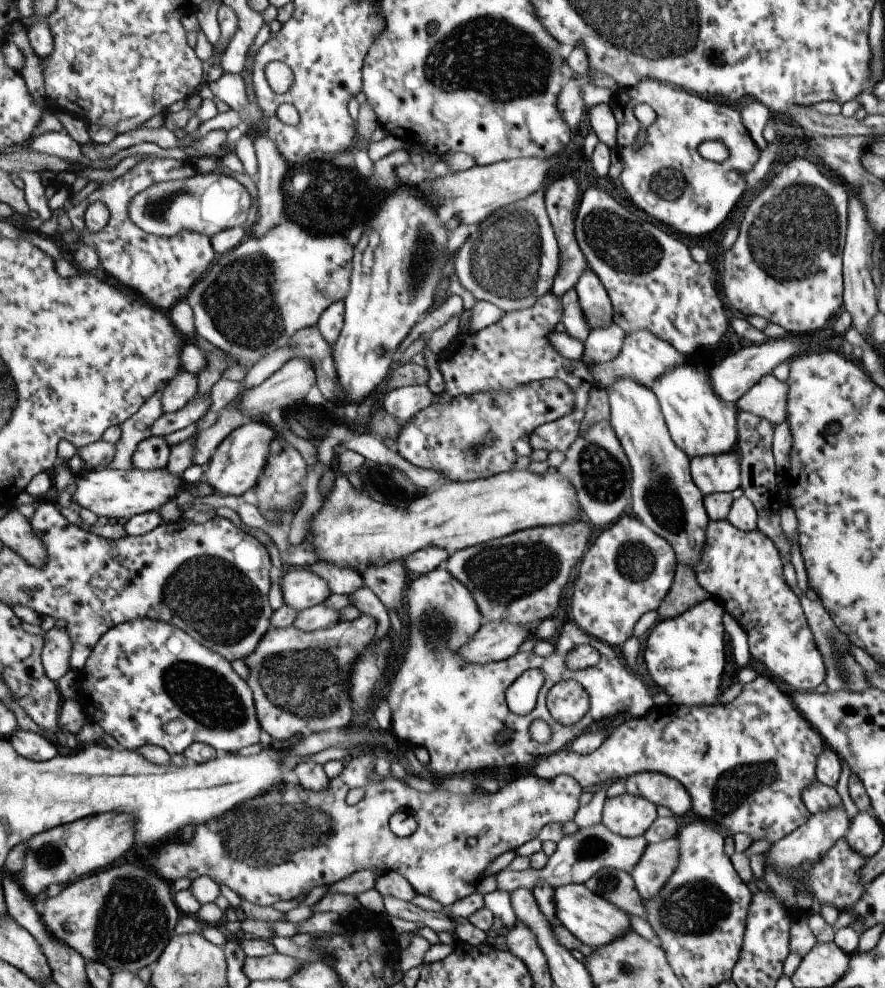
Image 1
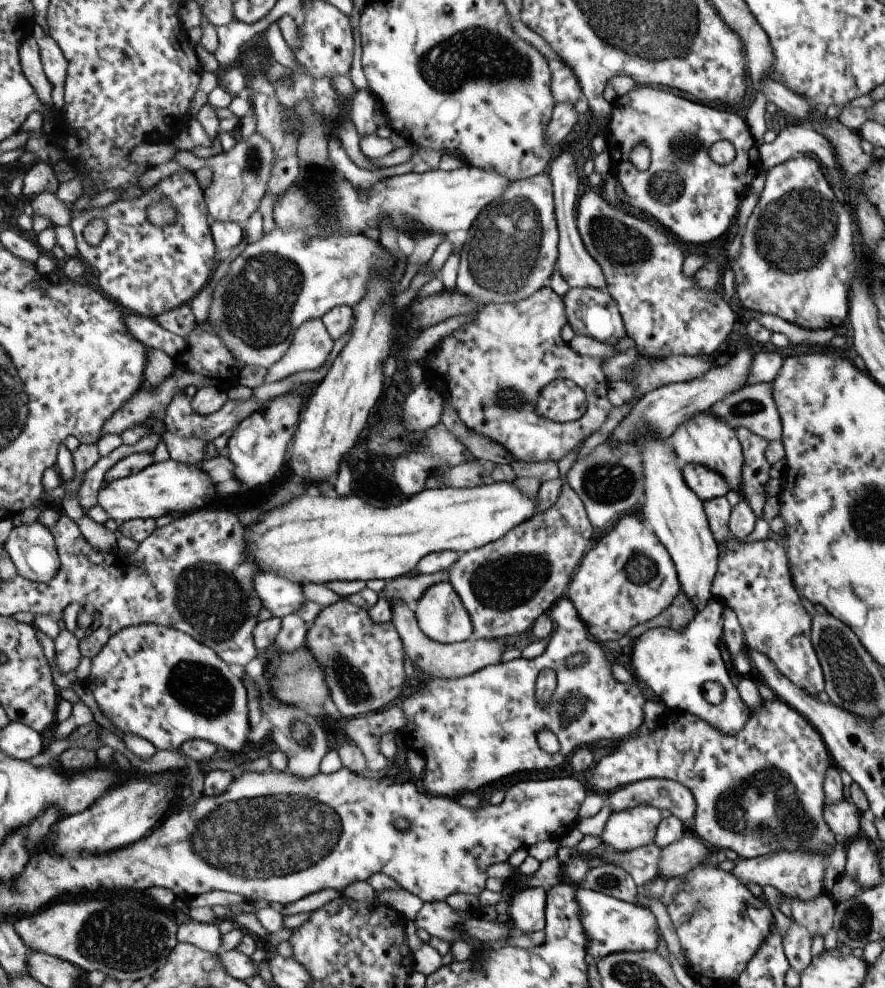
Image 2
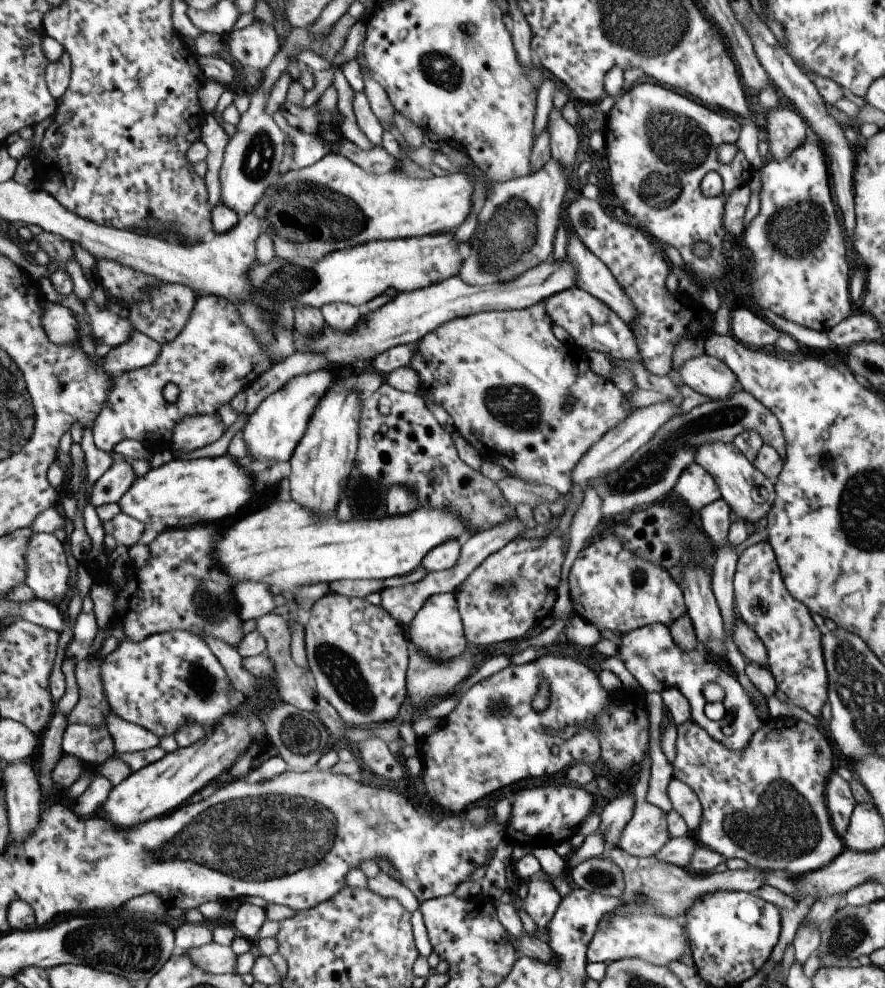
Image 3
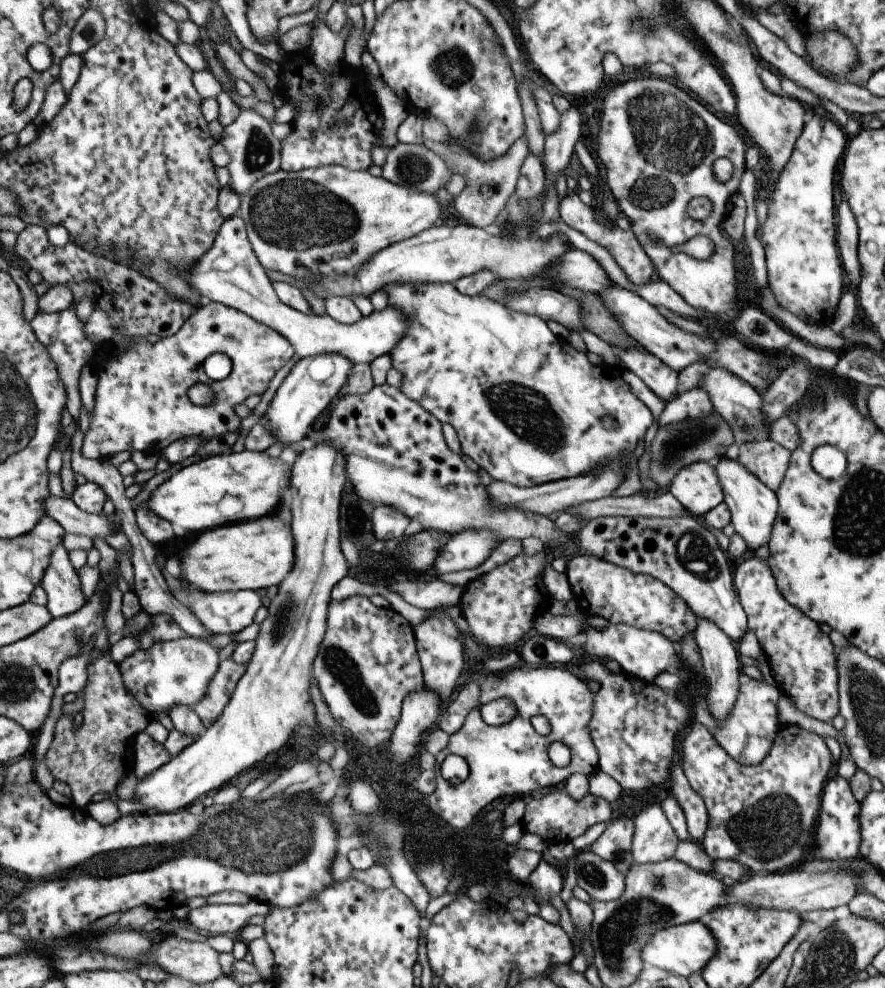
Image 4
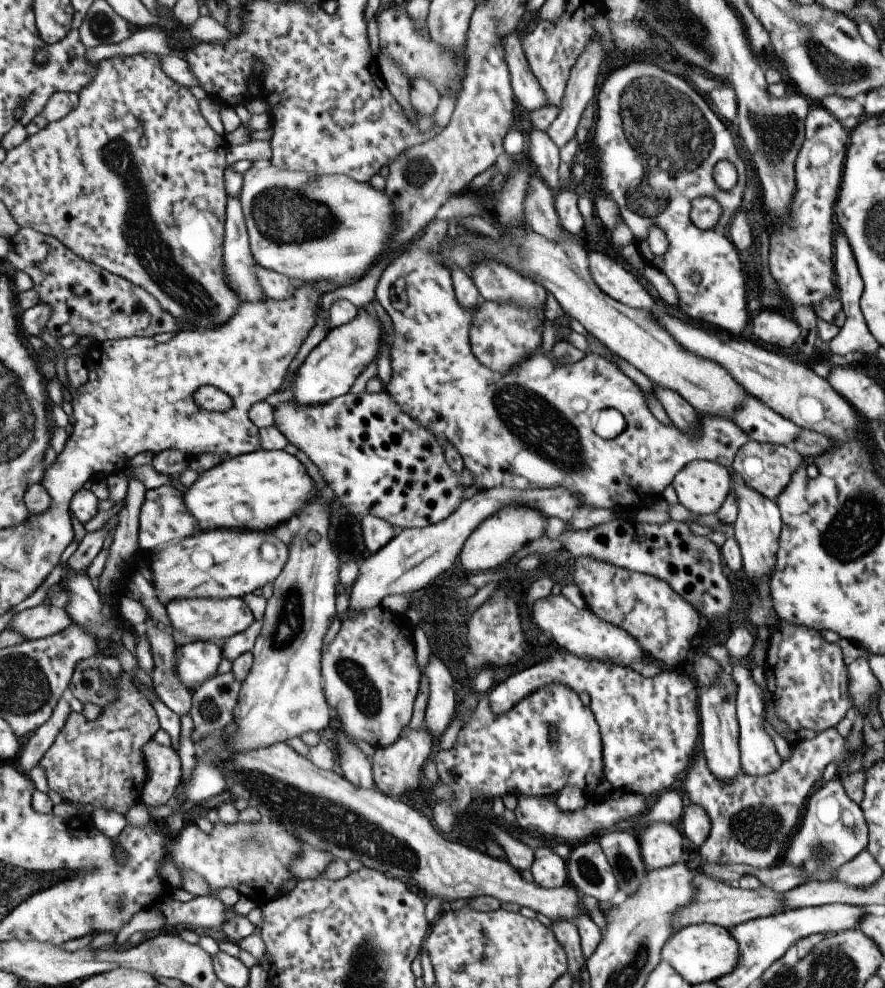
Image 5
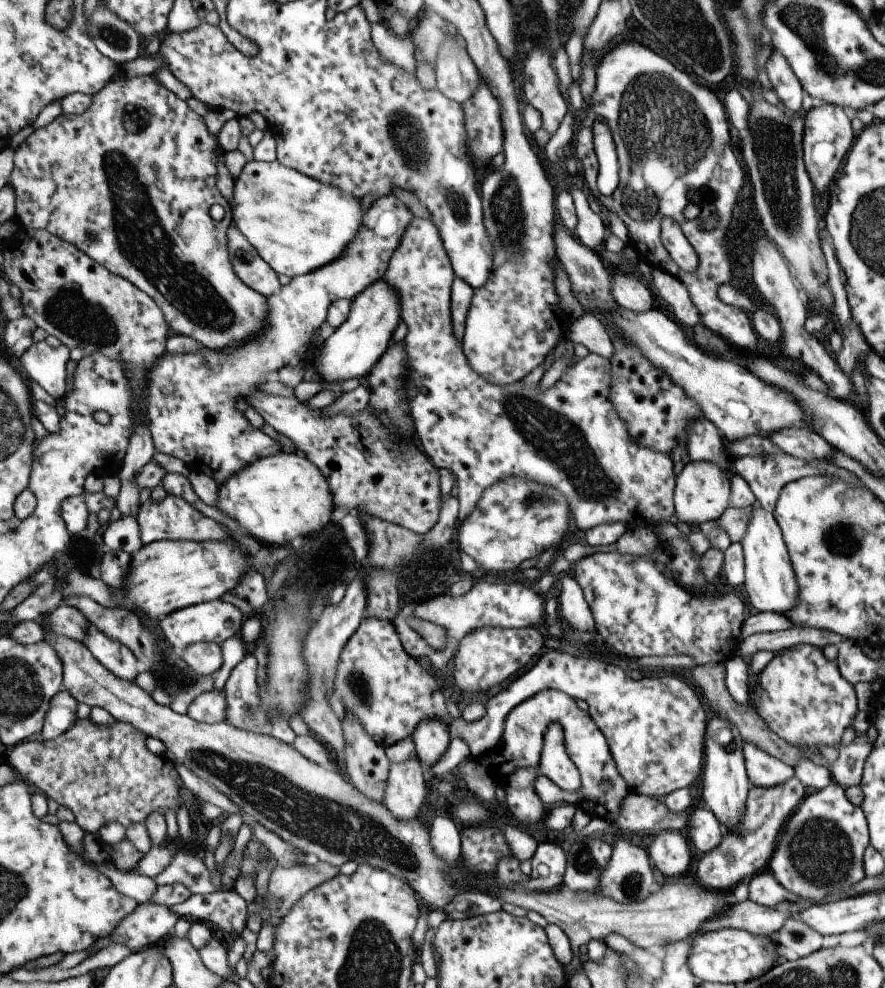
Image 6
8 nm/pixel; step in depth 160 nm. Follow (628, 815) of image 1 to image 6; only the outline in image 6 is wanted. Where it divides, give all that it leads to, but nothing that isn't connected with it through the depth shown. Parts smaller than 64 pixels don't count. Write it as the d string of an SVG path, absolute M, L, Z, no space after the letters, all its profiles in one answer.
M659 831L646 848L648 859L657 877L685 876L689 866L689 848L684 833Z

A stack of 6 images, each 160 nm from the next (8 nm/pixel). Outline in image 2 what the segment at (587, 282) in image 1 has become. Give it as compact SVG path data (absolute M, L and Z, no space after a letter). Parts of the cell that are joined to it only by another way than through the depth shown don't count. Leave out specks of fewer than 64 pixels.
M567 289L561 296L564 306L566 323L571 327L575 335L589 336L603 344L615 345L618 340L626 337L626 332L616 307L616 302L599 289Z

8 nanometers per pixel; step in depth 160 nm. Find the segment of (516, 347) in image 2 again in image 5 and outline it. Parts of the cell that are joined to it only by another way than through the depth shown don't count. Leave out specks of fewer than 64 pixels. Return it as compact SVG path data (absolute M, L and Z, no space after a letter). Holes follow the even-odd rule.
M433 219L425 228L424 233L416 238L406 251L403 251L398 257L395 257L383 270L375 289L375 299L382 305L385 311L390 314L396 330L396 339L392 344L392 377L390 383L386 386L386 390L391 396L411 414L415 420L419 421L426 429L429 429L444 448L448 445L455 447L463 457L464 465L471 474L472 481L478 484L478 492L486 491L495 487L505 487L508 489L519 489L520 491L533 489L554 489L557 487L564 488L572 495L580 496L578 506L576 508L588 507L592 509L609 509L617 511L622 507L627 513L634 513L641 507L650 506L661 499L661 492L669 486L673 477L683 466L695 459L705 459L723 465L726 469L731 470L731 463L734 454L739 450L739 447L749 441L747 435L729 419L719 417L700 416L700 425L693 435L683 435L678 428L673 425L665 426L661 424L646 407L646 400L640 391L640 388L618 369L618 366L605 358L591 353L585 352L581 360L564 366L558 366L553 355L540 352L540 348L535 353L528 354L516 367L505 374L496 373L489 370L476 357L472 351L471 330L473 317L476 314L475 309L465 309L464 306L457 300L456 288L450 268L442 263L439 258L442 251L442 243L448 238L449 234L453 234L452 221ZM603 409L615 409L621 413L626 427L621 434L618 434L612 439L602 439L595 434L592 429L591 420L593 414Z

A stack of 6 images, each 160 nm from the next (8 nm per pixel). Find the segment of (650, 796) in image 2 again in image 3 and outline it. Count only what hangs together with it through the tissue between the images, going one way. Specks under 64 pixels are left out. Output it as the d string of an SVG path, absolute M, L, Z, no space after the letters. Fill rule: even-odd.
M672 778L669 780L665 792L671 802L671 809L681 816L687 829L697 831L699 820L701 820L701 805L693 790L676 778ZM625 794L614 798L603 806L599 812L599 832L603 834L604 845L609 848L617 847L617 836L623 832L623 826L627 824L633 815L635 800L633 794Z

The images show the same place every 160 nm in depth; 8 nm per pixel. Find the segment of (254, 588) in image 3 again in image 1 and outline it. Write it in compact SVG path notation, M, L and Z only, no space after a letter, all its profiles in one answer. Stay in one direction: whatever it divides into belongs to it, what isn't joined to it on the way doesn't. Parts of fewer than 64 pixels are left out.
M292 568L280 580L284 604L302 611L323 605L333 594L328 582L311 569Z

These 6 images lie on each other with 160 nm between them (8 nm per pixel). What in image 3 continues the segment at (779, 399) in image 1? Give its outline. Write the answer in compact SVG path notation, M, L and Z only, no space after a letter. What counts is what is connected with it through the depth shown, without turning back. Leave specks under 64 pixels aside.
M741 390L724 400L709 400L695 406L690 412L675 414L617 470L589 480L584 488L592 488L599 496L601 516L606 519L619 519L635 508L653 504L672 492L681 472L693 463L692 452L695 452L695 448L705 442L732 443L735 436L745 430L755 430L762 444L770 445L781 458L781 462L785 460L785 440L775 416L749 392Z

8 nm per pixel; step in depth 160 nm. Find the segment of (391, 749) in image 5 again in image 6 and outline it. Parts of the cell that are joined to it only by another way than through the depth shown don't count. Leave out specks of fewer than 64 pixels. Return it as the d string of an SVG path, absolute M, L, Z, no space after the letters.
M419 758L390 764L390 777L384 805L401 821L416 819L427 798L425 774Z

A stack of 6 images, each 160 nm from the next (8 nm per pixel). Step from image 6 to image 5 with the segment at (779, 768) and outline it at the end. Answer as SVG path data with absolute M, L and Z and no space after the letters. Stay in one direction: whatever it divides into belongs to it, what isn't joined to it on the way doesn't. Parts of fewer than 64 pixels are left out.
M739 663L731 668L732 681L735 683L735 710L738 724L738 751L740 754L740 767L742 772L754 777L760 777L779 768L781 759L775 751L775 746L767 732L763 729L762 722L765 721L765 709L761 690L754 683L750 675L748 663Z

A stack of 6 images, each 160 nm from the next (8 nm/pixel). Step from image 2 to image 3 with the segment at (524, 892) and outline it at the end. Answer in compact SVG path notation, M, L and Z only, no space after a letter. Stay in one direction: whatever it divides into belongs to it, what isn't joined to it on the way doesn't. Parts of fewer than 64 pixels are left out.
M534 875L527 884L527 894L521 900L520 910L525 910L525 914L533 920L537 929L546 929L549 920L553 917L557 906L559 906L559 894L551 886L549 880L545 880L545 875Z

